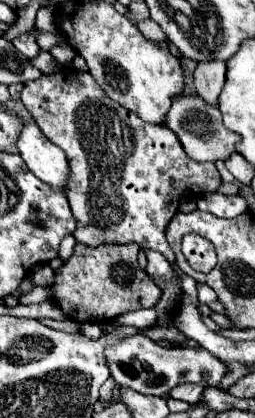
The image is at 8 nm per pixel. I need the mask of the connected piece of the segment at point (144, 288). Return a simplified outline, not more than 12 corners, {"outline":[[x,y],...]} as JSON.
{"outline":[[136,243],[88,247],[54,273],[76,323],[154,307],[162,291]]}

